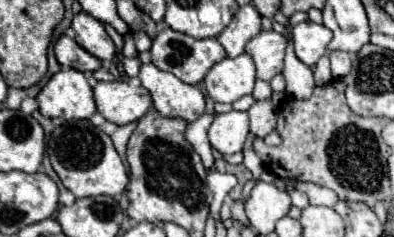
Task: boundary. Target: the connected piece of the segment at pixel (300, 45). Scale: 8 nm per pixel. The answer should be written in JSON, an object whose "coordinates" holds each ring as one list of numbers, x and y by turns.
{"coordinates":[[304,21,292,27,296,57,308,67,316,65,316,61,326,53,326,45,332,39,332,31,324,25,316,25,312,21]]}

